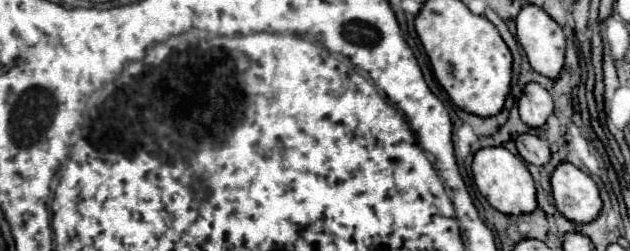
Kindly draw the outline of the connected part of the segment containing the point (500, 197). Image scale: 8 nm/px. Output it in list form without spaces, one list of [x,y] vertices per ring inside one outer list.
[[[483,147],[473,157],[473,179],[481,195],[501,213],[505,215],[519,215],[531,213],[537,207],[535,199],[535,183],[523,159],[509,153],[505,147]]]

